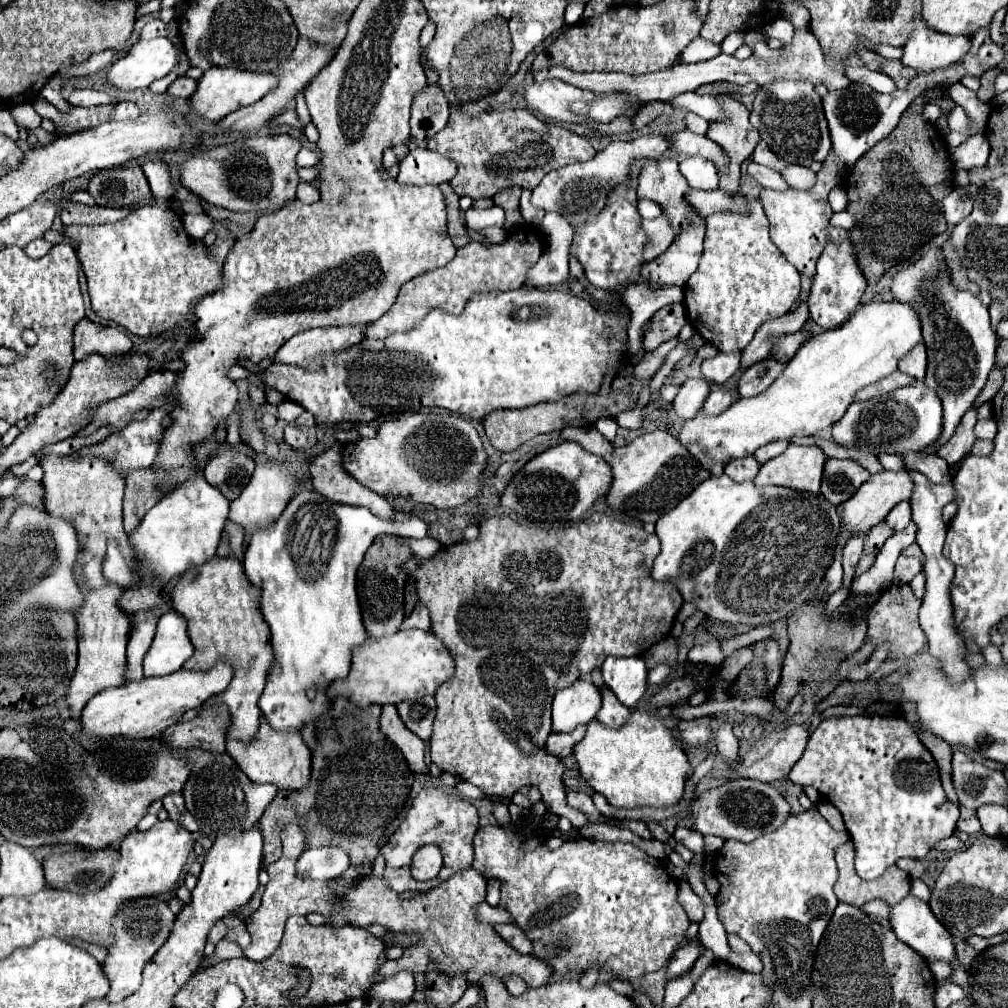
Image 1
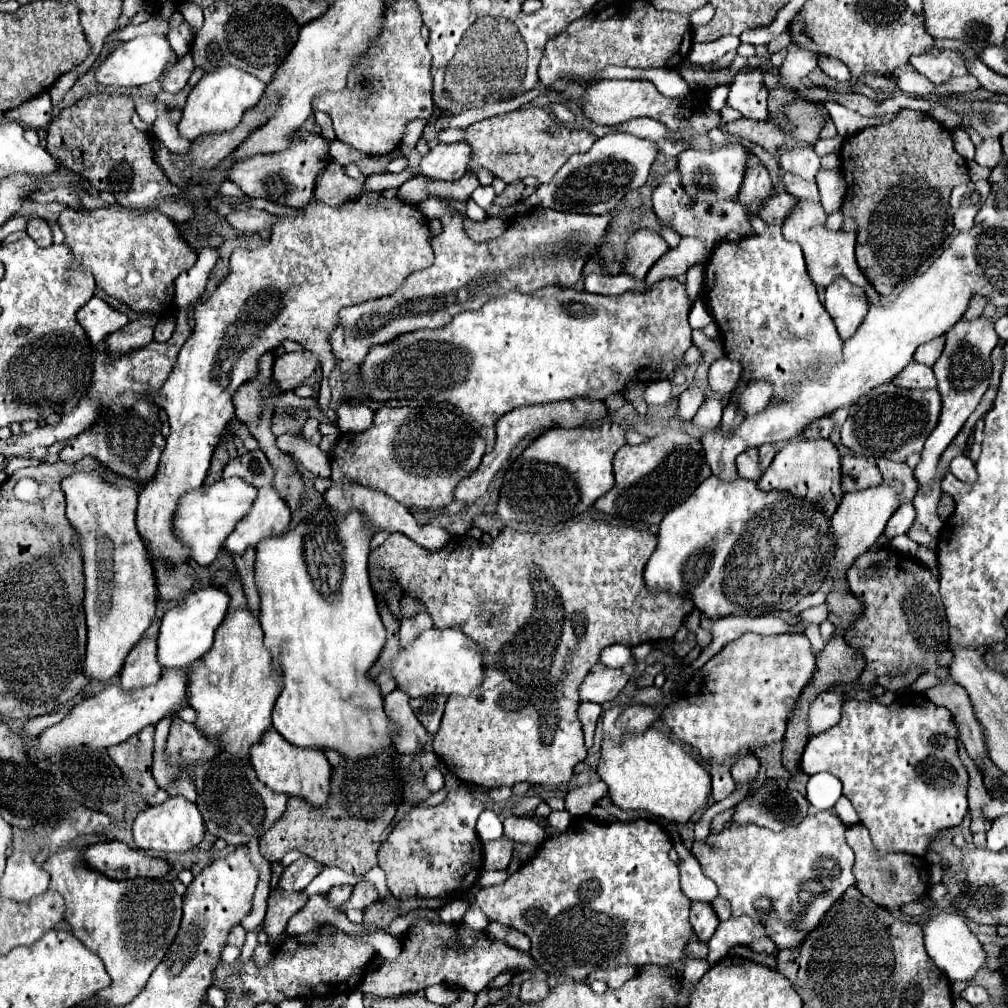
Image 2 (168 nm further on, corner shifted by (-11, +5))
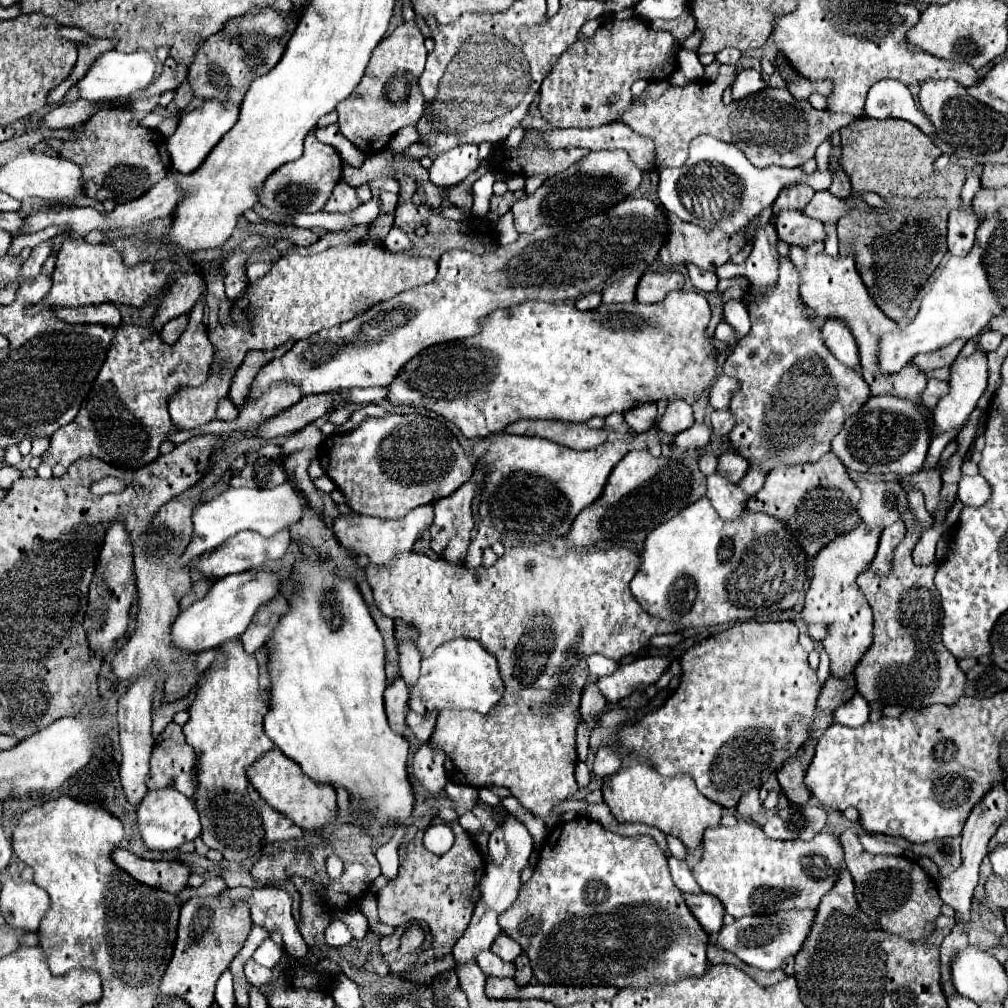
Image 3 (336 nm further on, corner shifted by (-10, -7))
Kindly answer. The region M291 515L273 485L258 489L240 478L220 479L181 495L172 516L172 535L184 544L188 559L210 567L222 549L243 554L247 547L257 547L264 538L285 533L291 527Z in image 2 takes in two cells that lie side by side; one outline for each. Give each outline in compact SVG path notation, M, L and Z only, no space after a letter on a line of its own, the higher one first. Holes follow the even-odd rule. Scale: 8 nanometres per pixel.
M236 477L220 479L183 493L172 516L172 535L184 544L188 559L200 566L210 567L224 549L225 540L231 535L237 522L248 514L257 493L258 488Z
M273 485L259 488L248 514L237 522L223 550L243 554L247 547L257 547L264 538L285 533L291 527L291 515L289 506Z

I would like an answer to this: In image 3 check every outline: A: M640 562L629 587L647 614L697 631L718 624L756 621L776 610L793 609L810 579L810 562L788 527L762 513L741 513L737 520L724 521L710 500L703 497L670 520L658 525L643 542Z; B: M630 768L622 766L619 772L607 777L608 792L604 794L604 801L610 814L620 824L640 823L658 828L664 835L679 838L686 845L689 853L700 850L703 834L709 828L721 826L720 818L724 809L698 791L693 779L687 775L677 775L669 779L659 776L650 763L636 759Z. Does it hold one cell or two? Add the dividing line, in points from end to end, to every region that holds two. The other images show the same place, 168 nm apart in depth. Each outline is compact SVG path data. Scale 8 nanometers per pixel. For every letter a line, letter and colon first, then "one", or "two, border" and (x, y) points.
A: one
B: one

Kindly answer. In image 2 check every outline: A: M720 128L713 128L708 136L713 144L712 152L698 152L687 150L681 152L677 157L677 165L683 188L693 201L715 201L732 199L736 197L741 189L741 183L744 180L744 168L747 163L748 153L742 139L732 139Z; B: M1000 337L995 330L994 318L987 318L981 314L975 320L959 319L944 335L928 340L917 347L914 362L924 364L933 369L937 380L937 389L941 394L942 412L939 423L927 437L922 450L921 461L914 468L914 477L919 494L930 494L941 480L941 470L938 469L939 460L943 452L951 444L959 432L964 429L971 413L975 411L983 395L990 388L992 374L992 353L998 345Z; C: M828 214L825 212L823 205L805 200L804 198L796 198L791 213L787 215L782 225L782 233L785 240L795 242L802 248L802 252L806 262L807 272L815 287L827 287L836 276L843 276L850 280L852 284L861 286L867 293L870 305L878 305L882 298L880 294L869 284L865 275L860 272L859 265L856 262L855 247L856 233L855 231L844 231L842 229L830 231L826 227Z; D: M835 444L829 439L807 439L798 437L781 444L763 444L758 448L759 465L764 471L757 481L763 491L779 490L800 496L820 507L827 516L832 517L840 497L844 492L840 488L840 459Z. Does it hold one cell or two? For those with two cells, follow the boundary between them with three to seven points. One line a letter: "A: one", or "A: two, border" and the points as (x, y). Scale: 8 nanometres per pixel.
A: one
B: two, border (944, 335), (943, 347), (932, 367)
C: one
D: two, border (779, 446), (772, 459), (764, 471)

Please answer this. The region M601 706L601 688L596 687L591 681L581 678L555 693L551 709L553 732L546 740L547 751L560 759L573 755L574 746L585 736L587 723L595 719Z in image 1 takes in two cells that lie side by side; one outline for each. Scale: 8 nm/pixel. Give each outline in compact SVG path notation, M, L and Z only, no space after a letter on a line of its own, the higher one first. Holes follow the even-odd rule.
M578 678L572 685L555 693L551 709L553 732L563 733L574 731L578 725L585 725L595 719L602 706L601 688L591 681Z
M587 724L578 725L574 731L557 733L552 732L546 740L547 751L564 759L569 755L573 755L573 748L576 743L580 742L587 731Z

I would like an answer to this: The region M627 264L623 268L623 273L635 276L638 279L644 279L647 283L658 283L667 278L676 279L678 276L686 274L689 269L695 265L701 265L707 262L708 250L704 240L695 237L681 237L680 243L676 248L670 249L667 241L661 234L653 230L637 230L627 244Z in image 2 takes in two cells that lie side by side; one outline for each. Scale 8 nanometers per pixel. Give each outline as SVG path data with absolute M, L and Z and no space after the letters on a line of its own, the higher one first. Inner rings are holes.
M637 230L627 244L629 260L623 268L623 273L644 279L650 268L654 267L659 258L666 255L669 250L670 246L661 234L653 230Z
M681 237L678 246L661 256L658 263L650 268L644 280L647 283L658 283L667 278L676 279L686 274L695 265L706 263L708 256L704 240L695 237Z

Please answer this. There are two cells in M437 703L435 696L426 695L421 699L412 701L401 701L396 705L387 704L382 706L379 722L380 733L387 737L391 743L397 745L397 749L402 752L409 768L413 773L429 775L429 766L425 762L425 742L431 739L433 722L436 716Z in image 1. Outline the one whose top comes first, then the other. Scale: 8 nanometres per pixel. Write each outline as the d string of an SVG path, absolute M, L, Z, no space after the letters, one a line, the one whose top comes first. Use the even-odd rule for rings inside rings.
M426 695L417 700L401 701L396 704L396 708L400 719L412 733L418 735L424 742L431 739L432 724L437 711L435 696Z
M396 705L382 706L379 730L391 743L397 745L413 773L429 775L429 766L424 764L425 742L404 725Z

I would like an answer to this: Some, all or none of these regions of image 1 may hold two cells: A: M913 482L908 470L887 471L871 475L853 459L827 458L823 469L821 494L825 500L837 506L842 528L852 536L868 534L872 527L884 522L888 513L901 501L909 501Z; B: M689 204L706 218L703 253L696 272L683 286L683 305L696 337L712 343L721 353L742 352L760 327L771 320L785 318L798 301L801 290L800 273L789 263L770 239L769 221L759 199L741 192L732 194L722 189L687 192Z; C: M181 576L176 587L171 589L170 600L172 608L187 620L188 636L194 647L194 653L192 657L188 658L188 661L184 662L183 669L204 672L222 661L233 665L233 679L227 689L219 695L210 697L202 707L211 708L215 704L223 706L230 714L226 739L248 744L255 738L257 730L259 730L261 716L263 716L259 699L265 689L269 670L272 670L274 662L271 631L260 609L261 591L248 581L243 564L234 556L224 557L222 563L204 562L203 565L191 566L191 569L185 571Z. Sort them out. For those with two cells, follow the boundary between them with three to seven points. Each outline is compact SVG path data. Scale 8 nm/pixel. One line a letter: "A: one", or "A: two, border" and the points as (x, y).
A: two, border (871, 476), (854, 492), (837, 506)
B: two, border (745, 196), (744, 200), (748, 205), (746, 213), (723, 210), (712, 213), (706, 218)
C: one

